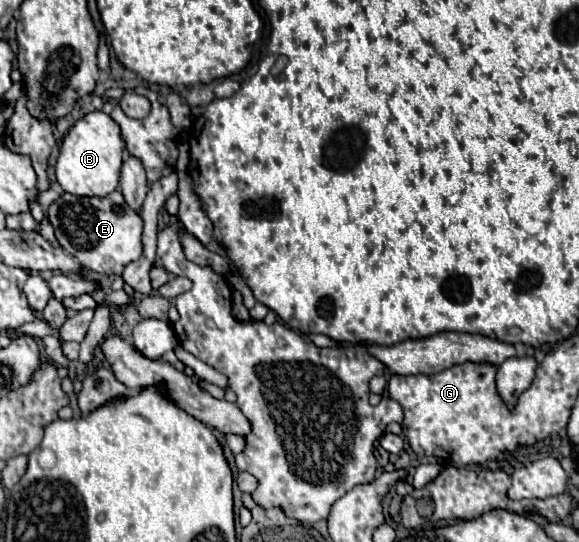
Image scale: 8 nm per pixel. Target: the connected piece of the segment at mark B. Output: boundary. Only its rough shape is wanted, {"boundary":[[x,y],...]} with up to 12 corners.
{"boundary":[[104,112],[76,120],[56,180],[76,196],[118,188],[124,142]]}

